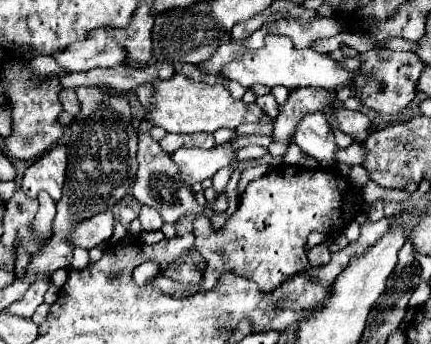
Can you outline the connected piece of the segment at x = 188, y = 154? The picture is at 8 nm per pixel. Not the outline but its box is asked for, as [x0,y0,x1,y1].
[172,143,236,185]

